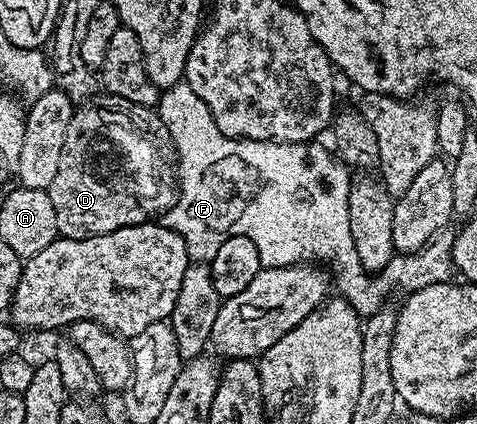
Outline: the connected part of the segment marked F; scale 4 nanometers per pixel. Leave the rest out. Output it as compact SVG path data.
M185 80L177 82L176 85L161 91L156 113L162 117L162 126L170 133L170 142L174 145L175 152L178 153L178 199L175 200L174 207L167 212L166 218L164 218L164 225L169 230L174 230L180 235L186 245L188 256L195 263L209 263L210 258L216 256L216 248L220 248L220 244L224 244L224 240L228 240L232 236L248 236L248 240L252 240L252 244L256 244L256 252L260 252L260 264L263 268L284 268L285 266L326 264L322 262L330 262L328 270L332 275L333 281L336 283L337 293L345 298L355 312L363 319L370 318L376 311L385 307L388 302L386 297L388 297L397 286L402 289L402 292L409 292L412 290L419 290L420 288L428 288L428 284L448 282L455 277L455 231L450 228L443 230L441 234L437 234L436 237L430 241L430 245L427 246L425 250L418 251L417 254L403 254L400 260L391 260L383 270L374 273L364 269L360 264L360 256L356 256L356 244L352 244L352 228L348 228L348 196L350 195L350 187L352 185L352 177L350 178L350 175L352 175L351 171L345 163L339 161L329 150L330 155L329 152L321 146L321 141L257 142L256 140L248 140L247 138L229 138L228 136L224 136L224 132L220 132L220 128L216 128L216 120L212 120L212 112L208 112L208 104L204 104L204 100L200 100L200 96L196 96L196 92L192 92L192 88Z

